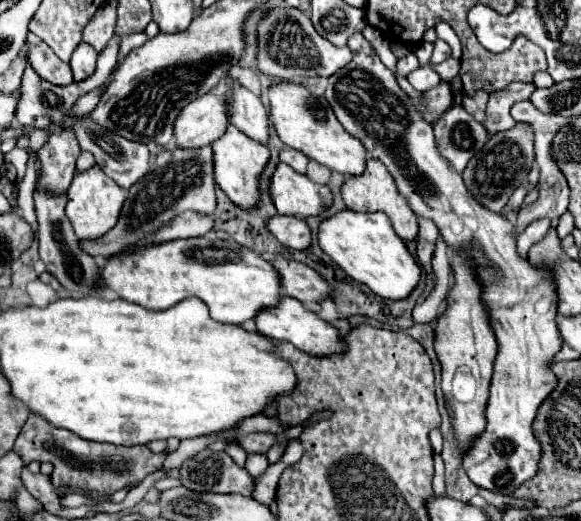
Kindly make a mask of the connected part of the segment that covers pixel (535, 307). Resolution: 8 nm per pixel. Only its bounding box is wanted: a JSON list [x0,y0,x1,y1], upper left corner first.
[325,34,563,496]

